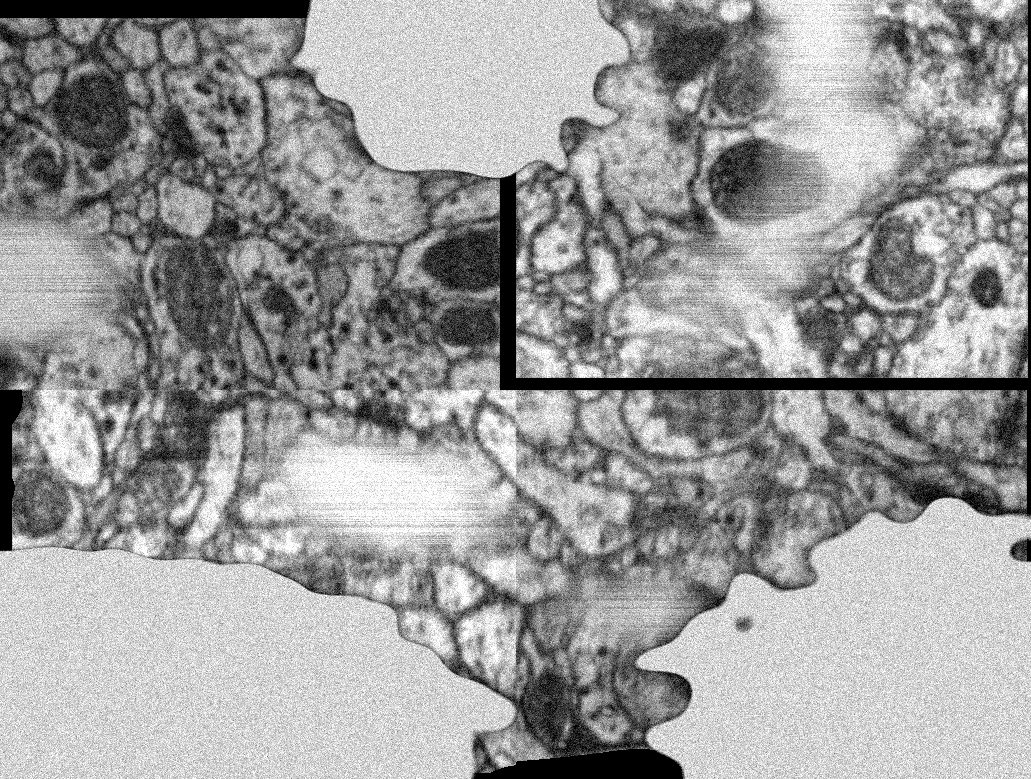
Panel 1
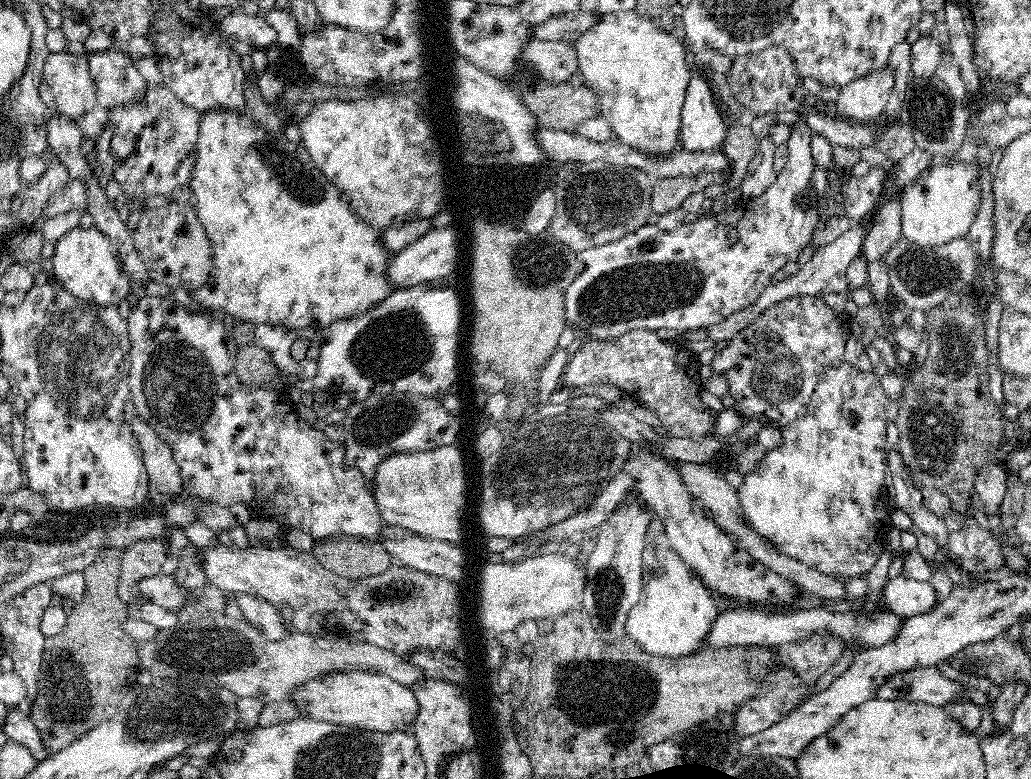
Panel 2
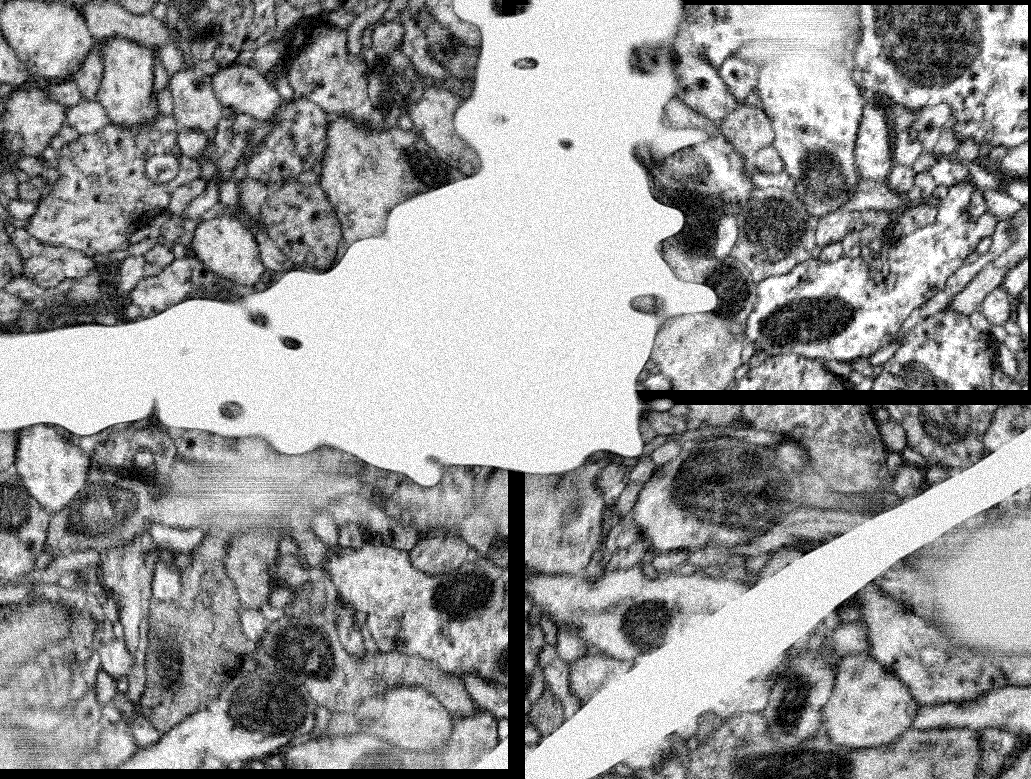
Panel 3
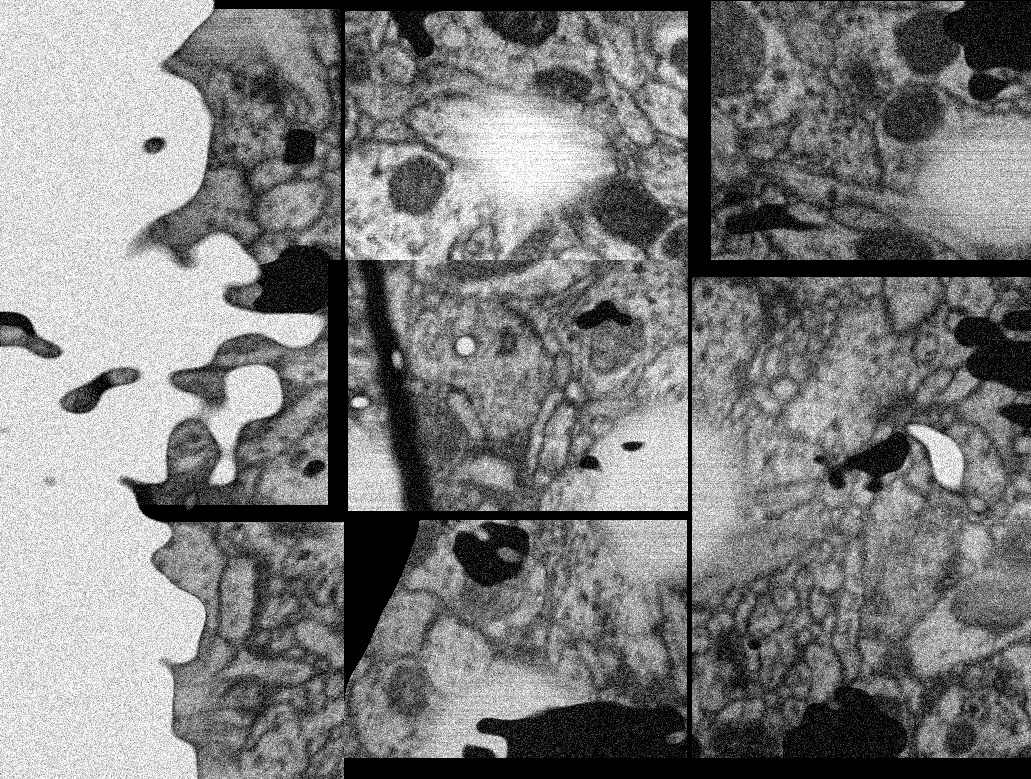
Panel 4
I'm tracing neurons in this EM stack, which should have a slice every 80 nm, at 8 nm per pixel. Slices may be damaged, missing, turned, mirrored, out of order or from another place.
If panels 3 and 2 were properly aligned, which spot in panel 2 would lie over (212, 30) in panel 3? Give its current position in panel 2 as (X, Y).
(90, 17)

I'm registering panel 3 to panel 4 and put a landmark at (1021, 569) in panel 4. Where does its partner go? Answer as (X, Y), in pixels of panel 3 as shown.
(307, 670)

